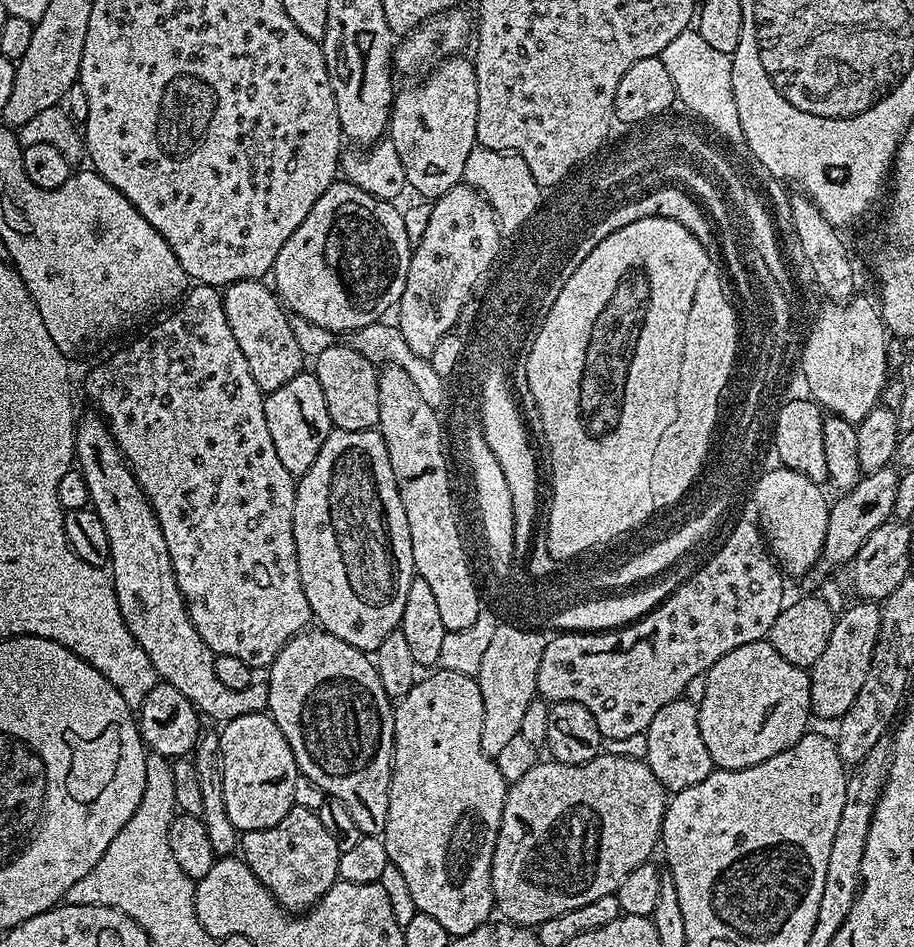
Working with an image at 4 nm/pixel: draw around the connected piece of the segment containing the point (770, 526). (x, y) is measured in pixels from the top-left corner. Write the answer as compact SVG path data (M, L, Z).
M775 471L772 476L764 476L764 484L760 484L758 490L758 510L760 516L764 516L765 534L772 536L767 543L768 550L789 577L802 576L819 565L822 546L826 542L826 522L830 507L820 490L796 492L796 483L796 474Z

